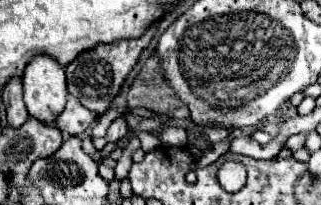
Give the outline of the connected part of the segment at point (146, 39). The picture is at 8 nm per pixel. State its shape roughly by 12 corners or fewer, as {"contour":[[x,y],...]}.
{"contour":[[158,24],[98,44],[66,66],[68,92],[102,114]]}

